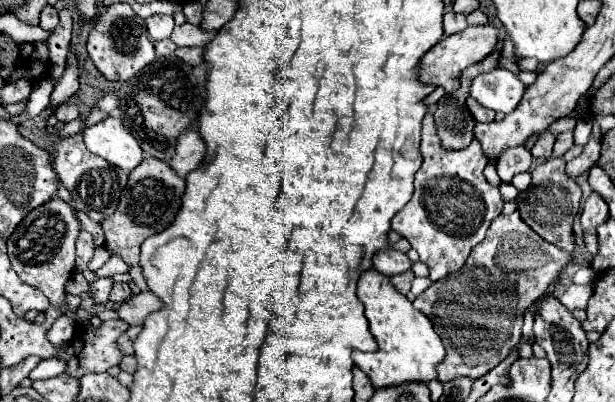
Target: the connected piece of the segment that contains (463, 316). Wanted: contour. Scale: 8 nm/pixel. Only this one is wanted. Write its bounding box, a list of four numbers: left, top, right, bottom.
[413,210,571,382]

